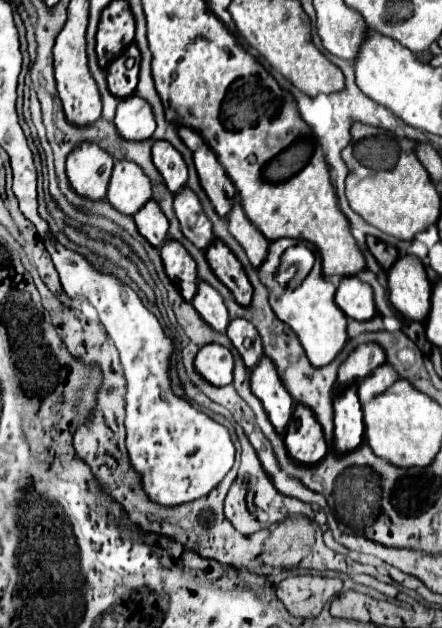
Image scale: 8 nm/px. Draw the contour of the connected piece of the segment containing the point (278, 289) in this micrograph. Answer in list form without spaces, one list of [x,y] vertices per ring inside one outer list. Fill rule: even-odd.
[[[280,238],[269,243],[269,253],[259,269],[259,279],[261,283],[269,289],[269,303],[275,311],[275,315],[287,323],[297,335],[299,335],[299,341],[309,357],[309,361],[315,365],[315,367],[323,367],[327,365],[329,361],[335,359],[335,355],[345,347],[345,341],[347,341],[347,317],[345,313],[341,313],[341,309],[337,309],[337,303],[333,301],[335,297],[335,283],[329,281],[327,277],[321,277],[321,257],[317,253],[317,247],[313,244],[301,240]],[[304,243],[308,248],[315,253],[315,267],[311,269],[309,277],[303,281],[303,285],[299,285],[297,289],[293,291],[285,291],[285,279],[283,277],[273,277],[271,275],[275,273],[277,265],[279,265],[279,257],[281,253],[291,247],[291,245],[299,245]]]

